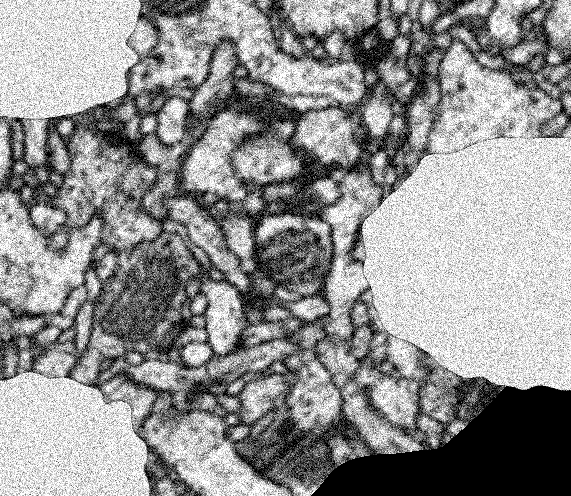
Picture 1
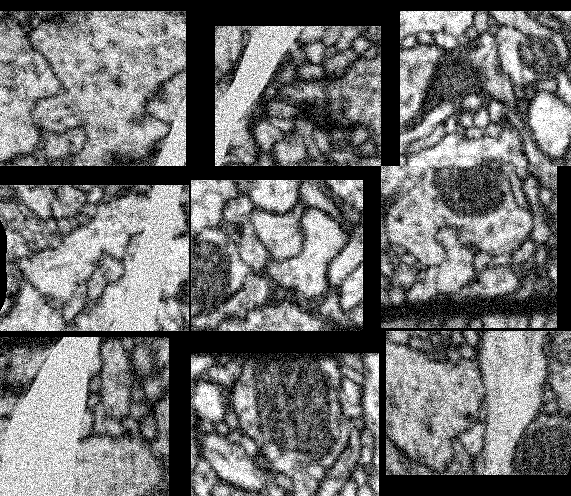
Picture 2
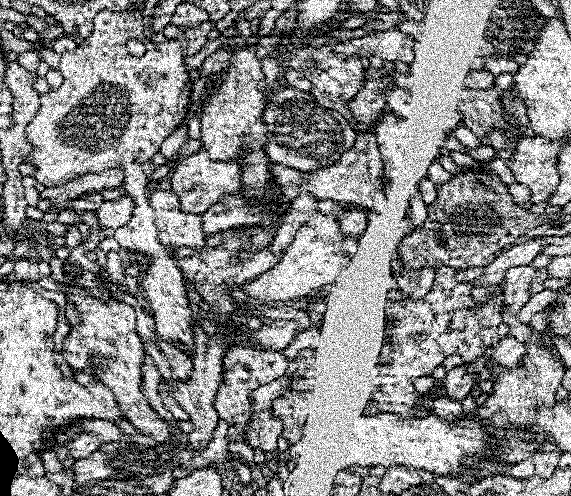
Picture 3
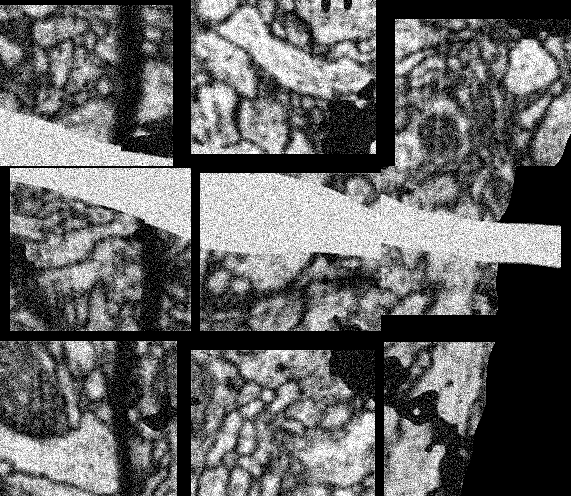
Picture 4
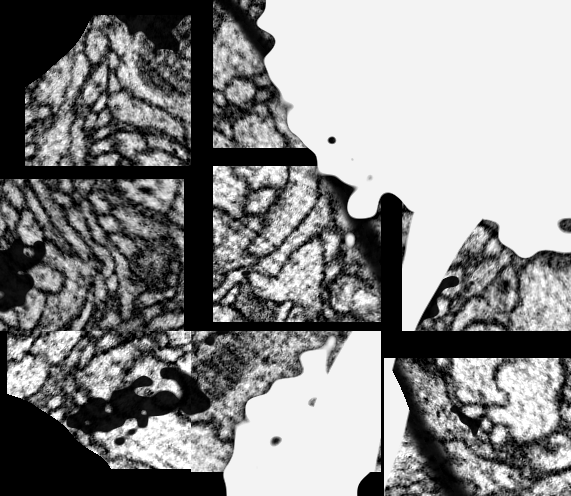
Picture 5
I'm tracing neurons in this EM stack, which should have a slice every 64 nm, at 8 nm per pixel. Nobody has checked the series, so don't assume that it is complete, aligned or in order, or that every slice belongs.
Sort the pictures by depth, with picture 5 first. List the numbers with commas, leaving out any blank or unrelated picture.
5, 3, 4, 1, 2

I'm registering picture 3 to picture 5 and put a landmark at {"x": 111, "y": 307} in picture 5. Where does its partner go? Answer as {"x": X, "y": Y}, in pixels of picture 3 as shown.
{"x": 173, "y": 356}

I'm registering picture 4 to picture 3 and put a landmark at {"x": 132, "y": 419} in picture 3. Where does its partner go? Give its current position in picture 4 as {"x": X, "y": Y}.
{"x": 453, "y": 29}

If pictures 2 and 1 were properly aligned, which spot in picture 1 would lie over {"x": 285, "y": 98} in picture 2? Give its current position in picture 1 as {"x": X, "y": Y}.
{"x": 408, "y": 81}

